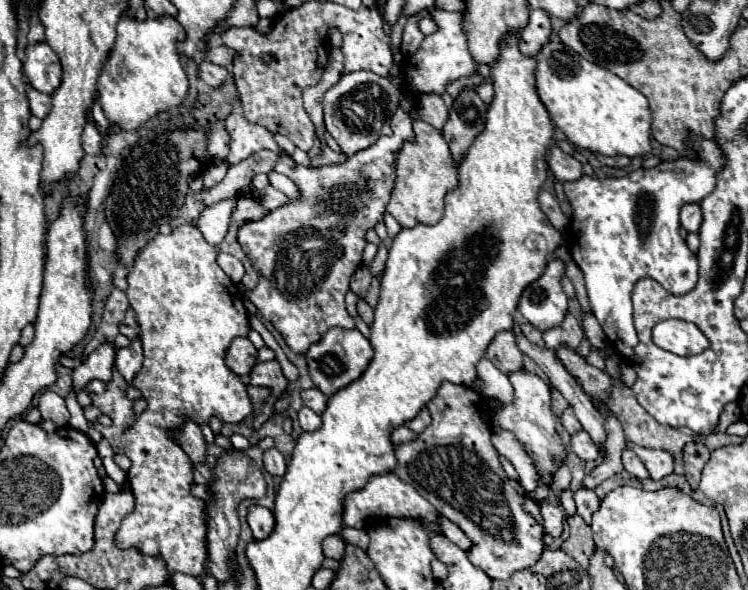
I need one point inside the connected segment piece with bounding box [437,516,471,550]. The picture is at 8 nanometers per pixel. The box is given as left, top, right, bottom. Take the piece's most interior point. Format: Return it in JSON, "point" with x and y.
{"point":[454,533]}

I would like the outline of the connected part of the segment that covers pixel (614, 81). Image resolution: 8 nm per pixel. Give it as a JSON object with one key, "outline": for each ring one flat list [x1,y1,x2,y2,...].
{"outline":[[547,42,537,58,537,94,555,126,579,148,605,156,645,156,651,150,651,112,647,98,609,70,587,62,561,44]]}

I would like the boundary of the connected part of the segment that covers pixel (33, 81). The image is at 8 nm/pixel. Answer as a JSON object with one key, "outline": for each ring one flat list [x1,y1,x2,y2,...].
{"outline":[[37,42,25,48,23,74,29,84,45,94,51,94,61,82,61,64,47,42]]}

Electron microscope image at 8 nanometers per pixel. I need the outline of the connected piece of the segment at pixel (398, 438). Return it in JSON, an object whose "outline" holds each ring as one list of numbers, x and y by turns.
{"outline":[[397,426,397,428,391,432,391,440,393,440,395,446,397,446,397,444,403,444,403,442,411,442,411,440,415,440,415,438,417,438,417,434,411,432,411,430,405,428,405,426]]}

